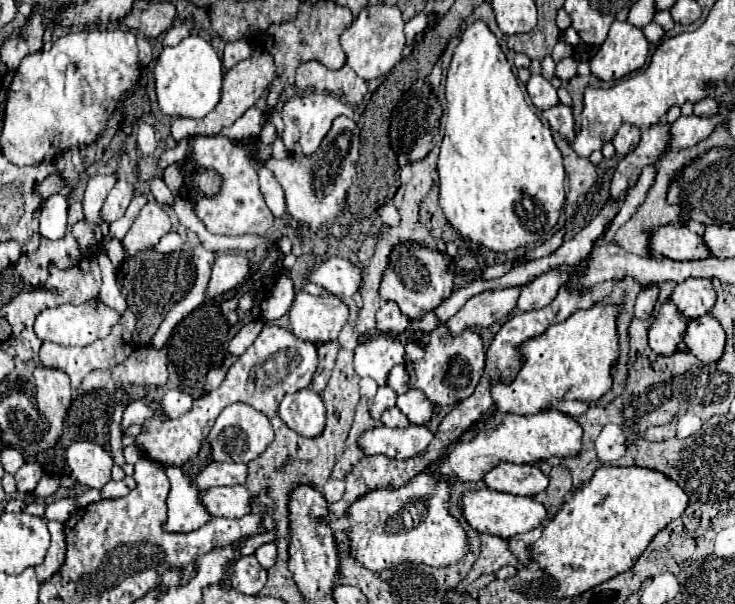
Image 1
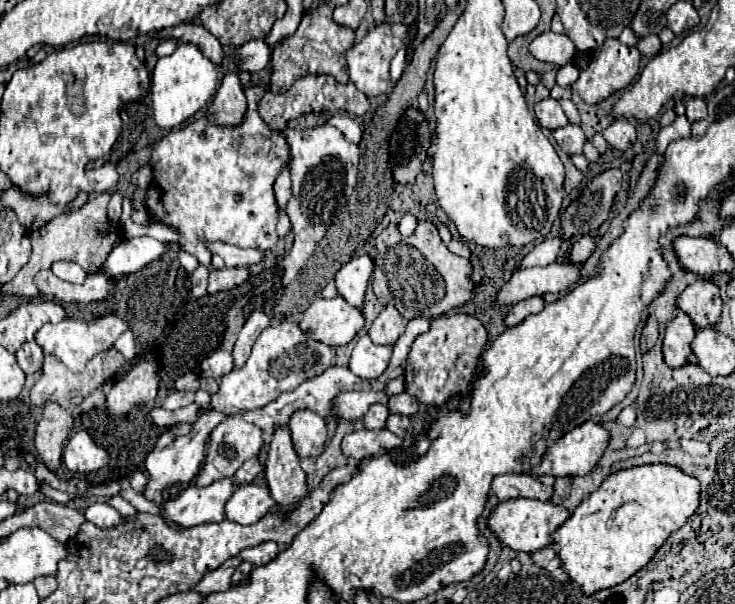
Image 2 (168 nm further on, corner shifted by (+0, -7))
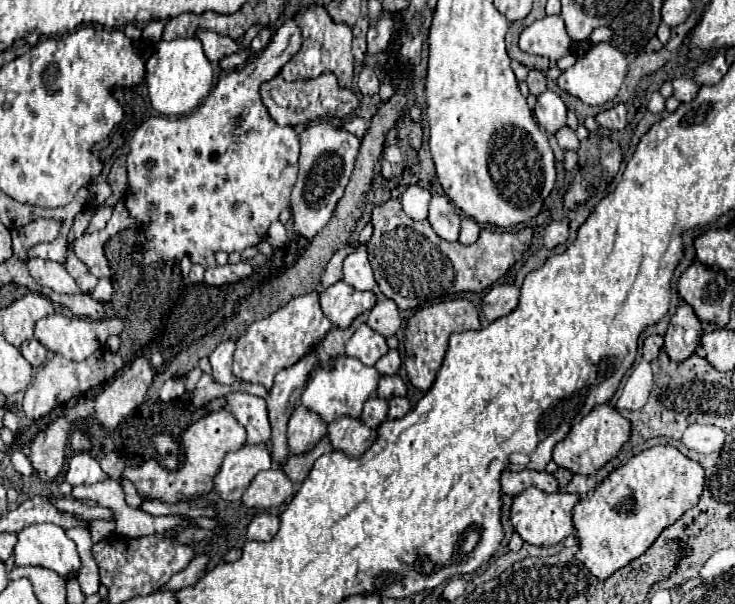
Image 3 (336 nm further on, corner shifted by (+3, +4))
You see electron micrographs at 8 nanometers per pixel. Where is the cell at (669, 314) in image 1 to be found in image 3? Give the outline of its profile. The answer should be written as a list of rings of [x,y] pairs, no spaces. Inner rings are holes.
[[[681,304],[677,312],[671,316],[669,328],[665,332],[663,350],[671,360],[681,362],[695,352],[699,340],[701,340],[701,322],[689,304]]]

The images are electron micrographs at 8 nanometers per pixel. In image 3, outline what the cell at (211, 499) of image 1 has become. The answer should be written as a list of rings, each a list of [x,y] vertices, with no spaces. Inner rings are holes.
[[[271,468],[265,472],[259,472],[251,484],[247,486],[247,492],[243,492],[241,502],[247,508],[277,508],[285,504],[293,496],[293,484],[279,468]]]

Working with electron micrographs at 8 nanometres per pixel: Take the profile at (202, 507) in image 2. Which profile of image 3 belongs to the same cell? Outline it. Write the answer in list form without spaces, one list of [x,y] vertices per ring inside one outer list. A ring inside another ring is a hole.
[[[243,446],[237,452],[229,452],[213,478],[213,492],[225,502],[239,500],[255,474],[271,468],[273,462],[269,460],[267,446]]]

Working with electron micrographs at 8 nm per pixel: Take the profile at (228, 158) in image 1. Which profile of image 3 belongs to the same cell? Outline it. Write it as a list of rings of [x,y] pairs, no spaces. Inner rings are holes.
[[[287,20],[275,34],[275,38],[269,42],[269,46],[257,54],[251,62],[247,62],[247,66],[243,66],[241,70],[235,70],[231,74],[227,74],[225,78],[219,80],[219,84],[213,88],[213,92],[203,100],[203,104],[199,108],[193,110],[193,114],[189,116],[179,116],[179,118],[167,118],[167,116],[155,116],[145,120],[137,130],[135,136],[131,140],[131,150],[127,156],[127,172],[129,172],[129,190],[125,194],[125,204],[129,208],[129,212],[143,224],[145,232],[147,232],[147,244],[143,246],[141,252],[133,254],[133,262],[137,264],[151,264],[157,262],[159,258],[163,260],[181,260],[183,256],[189,256],[193,264],[201,264],[203,268],[215,266],[215,252],[217,250],[225,250],[225,252],[243,252],[247,246],[257,246],[259,242],[263,242],[263,238],[267,236],[267,228],[271,226],[271,222],[275,222],[279,218],[279,212],[289,206],[289,194],[291,188],[295,184],[297,178],[297,160],[299,160],[299,138],[297,132],[291,126],[279,126],[271,114],[267,112],[267,106],[263,104],[261,96],[259,96],[259,86],[265,80],[271,80],[279,74],[279,70],[283,68],[283,64],[299,50],[301,46],[301,32],[295,26],[293,20]]]

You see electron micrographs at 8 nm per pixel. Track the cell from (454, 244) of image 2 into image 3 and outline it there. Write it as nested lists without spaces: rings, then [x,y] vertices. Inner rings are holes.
[[[463,218],[461,220],[461,232],[459,232],[459,242],[461,244],[475,244],[477,242],[477,238],[479,238],[479,232],[481,232],[481,228],[479,228],[479,224],[475,222],[475,220],[471,220],[471,218]]]

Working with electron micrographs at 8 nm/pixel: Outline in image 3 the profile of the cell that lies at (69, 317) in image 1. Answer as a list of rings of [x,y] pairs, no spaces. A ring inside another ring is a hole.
[[[53,314],[53,316],[45,316],[35,324],[35,338],[49,348],[55,354],[65,356],[67,360],[75,360],[75,362],[83,362],[87,356],[91,356],[97,348],[105,346],[105,340],[111,334],[121,334],[121,330],[125,328],[125,320],[123,318],[109,318],[109,320],[89,320],[89,318],[67,318],[63,314]]]

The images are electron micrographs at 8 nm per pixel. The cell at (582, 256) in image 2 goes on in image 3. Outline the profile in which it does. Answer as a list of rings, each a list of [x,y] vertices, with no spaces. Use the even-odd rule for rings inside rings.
[[[563,220],[563,222],[553,222],[553,224],[549,224],[547,230],[545,230],[545,248],[553,250],[555,246],[565,244],[567,238],[569,238],[569,224],[567,224],[567,220]]]

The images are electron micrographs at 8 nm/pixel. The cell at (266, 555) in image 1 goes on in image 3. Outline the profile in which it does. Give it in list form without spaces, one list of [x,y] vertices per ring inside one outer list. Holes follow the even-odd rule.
[[[259,514],[251,520],[251,524],[247,528],[247,540],[267,542],[267,540],[273,540],[277,530],[279,530],[279,516],[277,514]]]

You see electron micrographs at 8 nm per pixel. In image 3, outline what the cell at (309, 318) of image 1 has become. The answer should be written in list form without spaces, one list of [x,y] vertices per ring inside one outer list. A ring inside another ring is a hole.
[[[337,282],[321,292],[319,302],[333,326],[347,328],[361,312],[371,310],[377,298],[373,292],[359,292],[345,282]]]

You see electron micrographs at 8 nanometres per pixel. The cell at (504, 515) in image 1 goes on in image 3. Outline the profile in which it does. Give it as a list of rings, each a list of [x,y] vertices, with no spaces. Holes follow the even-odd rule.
[[[531,486],[513,498],[509,520],[511,520],[513,530],[523,538],[523,542],[535,544],[535,546],[553,546],[573,534],[571,512],[577,502],[579,502],[577,494],[569,494],[569,492],[547,494],[535,486]]]

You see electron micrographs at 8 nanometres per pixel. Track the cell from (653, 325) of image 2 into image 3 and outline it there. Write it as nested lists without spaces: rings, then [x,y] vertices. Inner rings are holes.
[[[651,334],[651,336],[647,336],[645,342],[643,342],[643,358],[645,358],[647,362],[655,360],[661,348],[663,348],[663,338],[661,338],[659,334]]]

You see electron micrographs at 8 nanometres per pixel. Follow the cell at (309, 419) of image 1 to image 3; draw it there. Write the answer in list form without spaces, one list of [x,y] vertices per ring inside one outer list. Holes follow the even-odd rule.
[[[301,404],[295,406],[291,418],[289,418],[289,450],[293,454],[305,454],[317,442],[327,434],[327,424],[309,408],[303,408]]]

